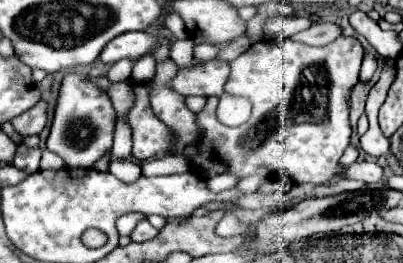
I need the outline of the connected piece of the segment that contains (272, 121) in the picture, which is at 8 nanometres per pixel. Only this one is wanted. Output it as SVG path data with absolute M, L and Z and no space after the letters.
M338 36L334 42L330 42L326 46L306 46L306 44L292 42L292 40L276 40L276 42L268 40L268 42L256 42L256 44L252 44L244 54L240 54L236 60L230 62L230 68L232 68L230 70L230 78L224 84L224 90L228 94L242 94L242 96L250 98L250 102L252 102L252 116L250 116L250 120L246 124L238 126L238 128L228 128L224 124L220 124L216 120L218 98L210 96L208 102L206 102L206 108L200 114L196 114L198 124L202 128L202 142L210 142L212 148L214 148L214 152L216 152L216 156L228 166L226 170L232 172L232 174L236 174L236 176L240 176L240 178L250 176L250 174L262 174L262 176L276 174L276 176L282 176L282 180L286 180L290 184L294 184L294 182L328 182L328 180L332 180L338 174L338 170L348 170L348 178L358 178L358 180L364 180L364 182L382 182L384 176L382 176L382 168L380 166L370 166L370 170L368 170L370 176L366 176L366 178L360 174L360 166L362 164L358 164L358 166L354 164L354 168L342 168L340 166L340 156L342 156L344 148L350 144L350 132L352 132L350 118L348 118L348 114L350 114L350 90L358 84L358 74L360 74L362 60L364 60L364 50L362 50L360 42L354 36Z

